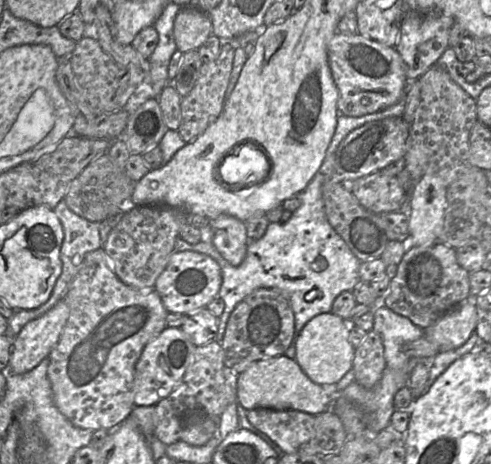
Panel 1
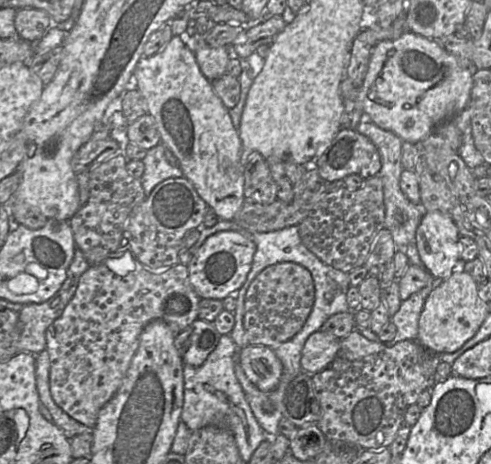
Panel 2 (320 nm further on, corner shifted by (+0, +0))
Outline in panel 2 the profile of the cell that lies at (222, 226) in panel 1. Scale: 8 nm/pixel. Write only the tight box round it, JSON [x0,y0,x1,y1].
[132,36,256,221]

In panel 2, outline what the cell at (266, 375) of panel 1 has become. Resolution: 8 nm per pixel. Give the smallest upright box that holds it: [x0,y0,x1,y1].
[240,345,283,390]

